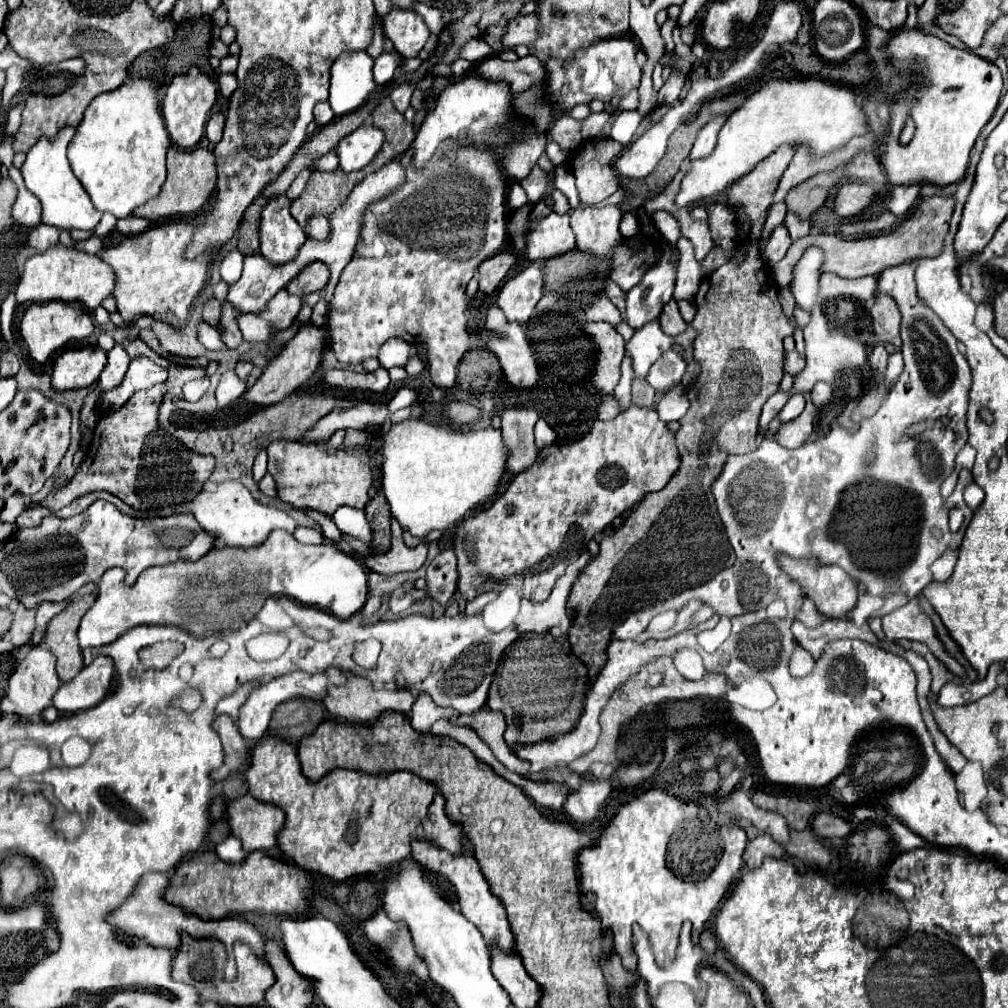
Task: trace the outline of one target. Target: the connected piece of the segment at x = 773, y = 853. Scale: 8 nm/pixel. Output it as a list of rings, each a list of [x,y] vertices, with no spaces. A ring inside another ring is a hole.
[[[763,833],[747,843],[747,849],[743,853],[743,861],[749,869],[755,869],[755,867],[761,867],[765,857],[779,859],[779,857],[783,857],[783,853],[785,853],[783,847],[779,843],[775,843],[767,833]]]

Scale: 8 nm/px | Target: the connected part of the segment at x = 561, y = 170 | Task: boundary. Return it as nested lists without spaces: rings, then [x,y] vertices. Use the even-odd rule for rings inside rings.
[[[563,164],[555,168],[556,189],[561,191],[569,200],[570,208],[577,209],[581,204],[575,186],[575,178],[569,168],[568,164]]]

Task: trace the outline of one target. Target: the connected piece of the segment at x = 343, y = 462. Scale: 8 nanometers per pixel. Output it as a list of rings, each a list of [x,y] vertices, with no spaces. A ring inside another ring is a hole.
[[[283,441],[283,443],[271,443],[271,447],[267,447],[269,453],[269,473],[273,475],[275,483],[277,483],[277,495],[283,503],[289,503],[293,509],[313,509],[319,511],[327,517],[331,517],[341,505],[349,505],[349,507],[357,507],[363,509],[369,501],[369,487],[373,485],[373,461],[375,457],[369,457],[367,467],[363,467],[359,449],[325,449],[323,445],[305,445],[305,443],[297,443],[297,441]]]

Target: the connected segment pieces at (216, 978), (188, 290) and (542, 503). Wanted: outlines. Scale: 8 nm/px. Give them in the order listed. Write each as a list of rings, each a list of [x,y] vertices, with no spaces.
[[[187,933],[181,935],[181,945],[179,951],[173,957],[173,969],[171,977],[175,981],[183,981],[187,985],[193,985],[201,997],[201,1001],[215,1001],[221,1005],[237,1005],[237,1007],[247,1007],[247,1005],[257,1005],[263,1001],[265,991],[275,983],[275,975],[267,961],[259,957],[259,953],[251,951],[245,943],[235,943],[235,961],[237,961],[237,977],[233,981],[225,981],[223,977],[223,963],[225,963],[225,953],[213,949],[213,943],[219,943],[217,939],[195,939]]]
[[[181,219],[173,223],[163,223],[147,229],[143,235],[127,237],[117,247],[103,249],[99,257],[113,269],[115,273],[115,291],[113,297],[117,301],[117,311],[121,313],[127,325],[135,323],[139,315],[149,317],[165,317],[169,311],[177,317],[181,325],[185,325],[189,317],[189,309],[193,299],[205,287],[205,275],[211,267],[211,257],[203,255],[203,259],[187,261],[183,259],[183,247],[187,247],[197,219]]]
[[[631,405],[613,421],[595,421],[595,427],[573,443],[543,447],[537,463],[519,473],[491,507],[465,519],[457,527],[455,555],[459,561],[459,593],[465,595],[465,599],[473,599],[487,591],[515,587],[529,601],[545,601],[555,581],[579,559],[587,543],[611,525],[615,517],[631,511],[647,493],[663,489],[677,473],[679,461],[675,433],[667,429],[667,423],[657,417],[655,409],[637,405]]]

